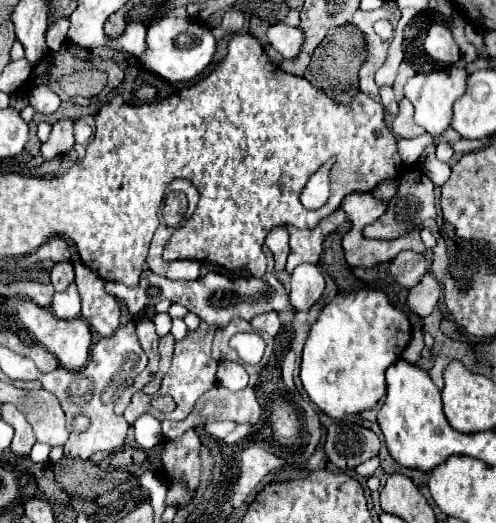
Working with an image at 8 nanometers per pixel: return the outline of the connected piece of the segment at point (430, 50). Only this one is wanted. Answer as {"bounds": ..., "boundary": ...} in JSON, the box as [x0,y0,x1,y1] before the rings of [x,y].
{"bounds":[424,23,460,65],"boundary":[[[434,23],[428,29],[426,41],[424,41],[424,51],[432,59],[446,63],[446,65],[452,65],[460,59],[460,49],[458,49],[448,25],[444,25],[444,23]]]}

